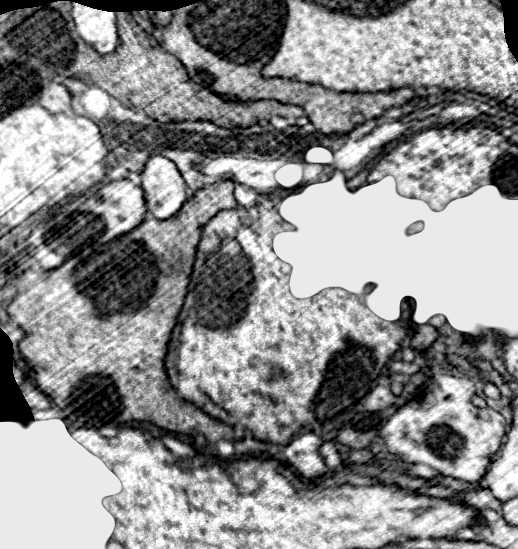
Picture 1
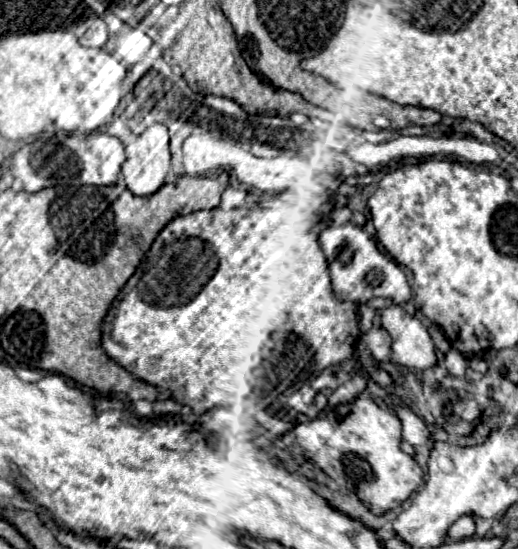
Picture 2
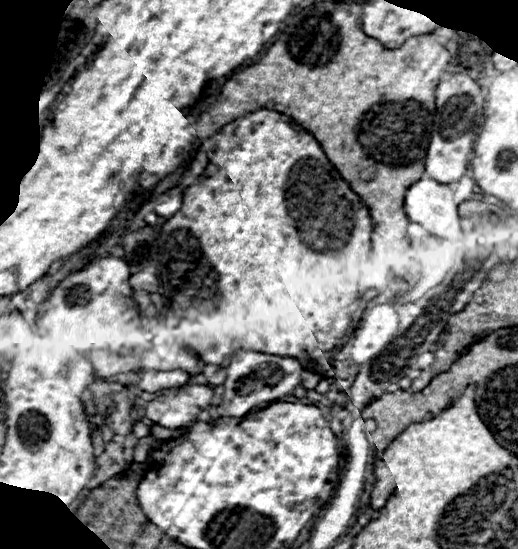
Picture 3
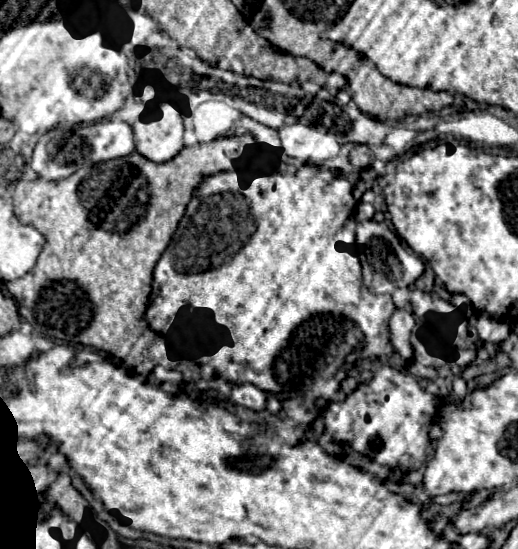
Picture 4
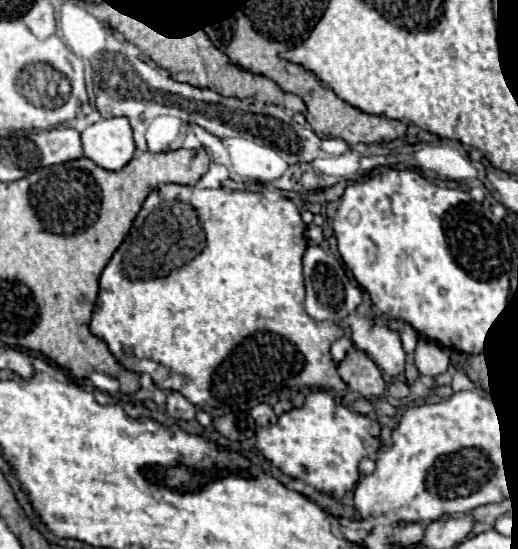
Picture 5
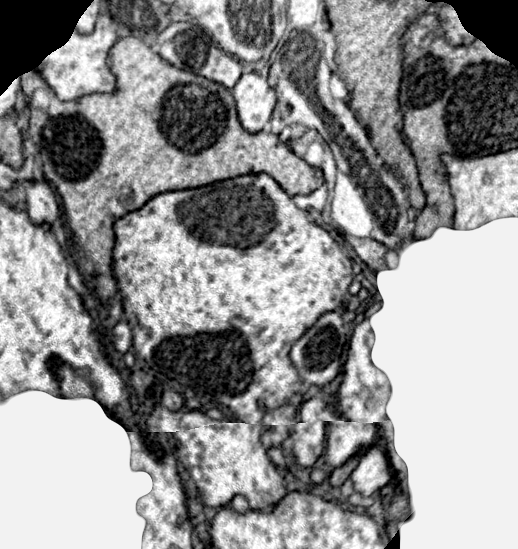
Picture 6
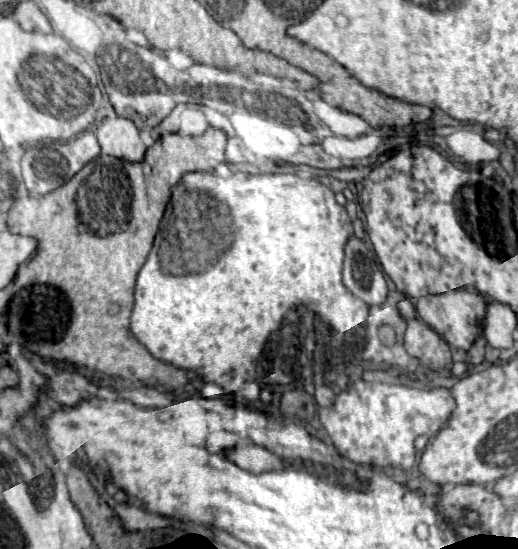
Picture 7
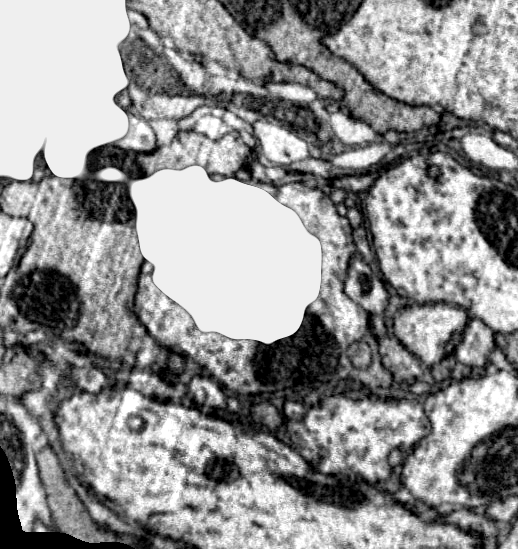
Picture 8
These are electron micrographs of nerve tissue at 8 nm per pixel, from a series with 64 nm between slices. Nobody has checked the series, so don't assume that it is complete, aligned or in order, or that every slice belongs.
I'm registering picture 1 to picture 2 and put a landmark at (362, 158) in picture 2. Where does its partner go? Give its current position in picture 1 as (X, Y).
(346, 160)

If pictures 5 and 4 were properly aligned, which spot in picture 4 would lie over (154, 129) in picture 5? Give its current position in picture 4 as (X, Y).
(201, 115)

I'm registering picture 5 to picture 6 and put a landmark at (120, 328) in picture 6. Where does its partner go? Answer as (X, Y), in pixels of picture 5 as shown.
(172, 397)

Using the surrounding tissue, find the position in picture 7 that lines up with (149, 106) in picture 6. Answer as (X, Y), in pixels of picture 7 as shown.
(69, 233)

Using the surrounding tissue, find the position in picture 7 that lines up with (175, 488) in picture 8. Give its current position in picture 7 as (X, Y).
(204, 471)

